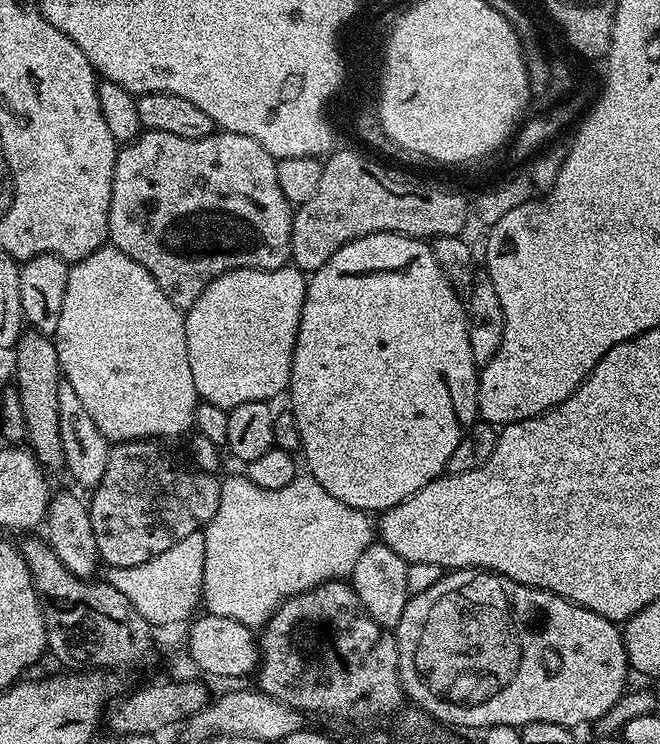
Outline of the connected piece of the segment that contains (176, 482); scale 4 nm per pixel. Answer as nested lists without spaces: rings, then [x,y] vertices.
[[[152,438],[116,442],[109,447],[106,474],[102,474],[98,486],[91,489],[92,500],[88,504],[90,522],[94,526],[96,551],[108,568],[138,566],[154,558],[154,554],[170,550],[170,546],[186,538],[186,534],[201,531],[210,522],[210,518],[214,518],[214,510],[218,510],[220,480],[213,473],[192,468],[179,464],[160,442]]]

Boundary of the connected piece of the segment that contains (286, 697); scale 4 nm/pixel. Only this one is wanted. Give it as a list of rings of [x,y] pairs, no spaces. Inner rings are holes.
[[[343,579],[328,580],[302,594],[287,597],[263,628],[264,633],[261,631],[258,636],[258,648],[262,653],[258,664],[258,688],[278,702],[289,704],[305,714],[324,712],[328,720],[357,724],[360,728],[368,728],[394,715],[400,703],[405,703],[404,689],[400,686],[396,637],[389,629],[374,622],[374,618],[370,618],[354,594],[351,583]]]

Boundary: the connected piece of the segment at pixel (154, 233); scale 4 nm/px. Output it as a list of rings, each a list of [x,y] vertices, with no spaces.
[[[223,130],[213,131],[206,138],[178,138],[178,134],[162,134],[161,132],[141,131],[135,140],[129,140],[117,151],[112,193],[110,194],[110,214],[108,215],[108,240],[111,247],[122,250],[122,254],[130,254],[134,262],[146,266],[150,274],[154,274],[154,282],[162,286],[162,294],[174,302],[181,310],[187,310],[194,302],[198,302],[198,294],[210,286],[216,276],[235,268],[265,268],[274,270],[285,267],[291,261],[292,217],[293,205],[288,203],[286,194],[282,194],[282,186],[278,186],[278,170],[276,157],[271,156],[254,138],[246,138],[246,134],[234,134]]]

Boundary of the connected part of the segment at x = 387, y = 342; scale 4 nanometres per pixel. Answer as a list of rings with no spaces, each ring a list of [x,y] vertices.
[[[372,232],[368,236],[360,236],[356,240],[351,240],[346,246],[342,246],[334,254],[330,254],[330,258],[318,271],[311,273],[307,277],[308,289],[306,290],[306,298],[302,306],[302,314],[300,315],[300,325],[298,326],[298,334],[296,335],[296,345],[294,346],[294,354],[292,355],[292,383],[290,385],[290,393],[292,392],[292,404],[290,411],[294,414],[294,418],[298,422],[298,434],[302,434],[302,442],[300,443],[300,452],[302,460],[308,463],[307,471],[317,482],[323,486],[330,494],[334,494],[334,498],[338,498],[338,502],[346,502],[346,506],[354,506],[358,510],[369,514],[383,514],[389,508],[398,506],[406,498],[410,498],[418,490],[422,490],[422,486],[429,484],[431,480],[437,480],[439,476],[445,475],[450,456],[458,447],[458,442],[463,438],[464,433],[478,420],[478,409],[476,406],[476,385],[478,383],[478,365],[474,362],[474,358],[470,354],[470,334],[468,333],[468,314],[466,304],[461,297],[456,295],[456,291],[452,289],[452,284],[446,278],[446,274],[438,266],[438,262],[432,253],[431,243],[425,242],[423,239],[414,236],[403,236],[400,232]]]

